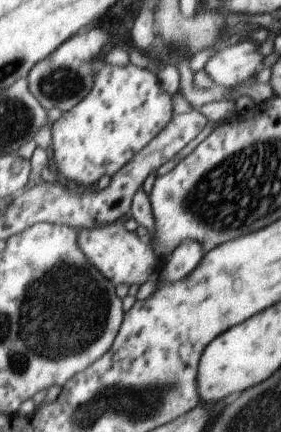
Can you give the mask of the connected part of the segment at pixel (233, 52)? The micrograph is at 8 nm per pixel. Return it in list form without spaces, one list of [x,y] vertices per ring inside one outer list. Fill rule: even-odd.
[[[242,39],[235,45],[222,47],[208,59],[204,71],[216,85],[233,87],[257,77],[264,56],[253,39]]]

